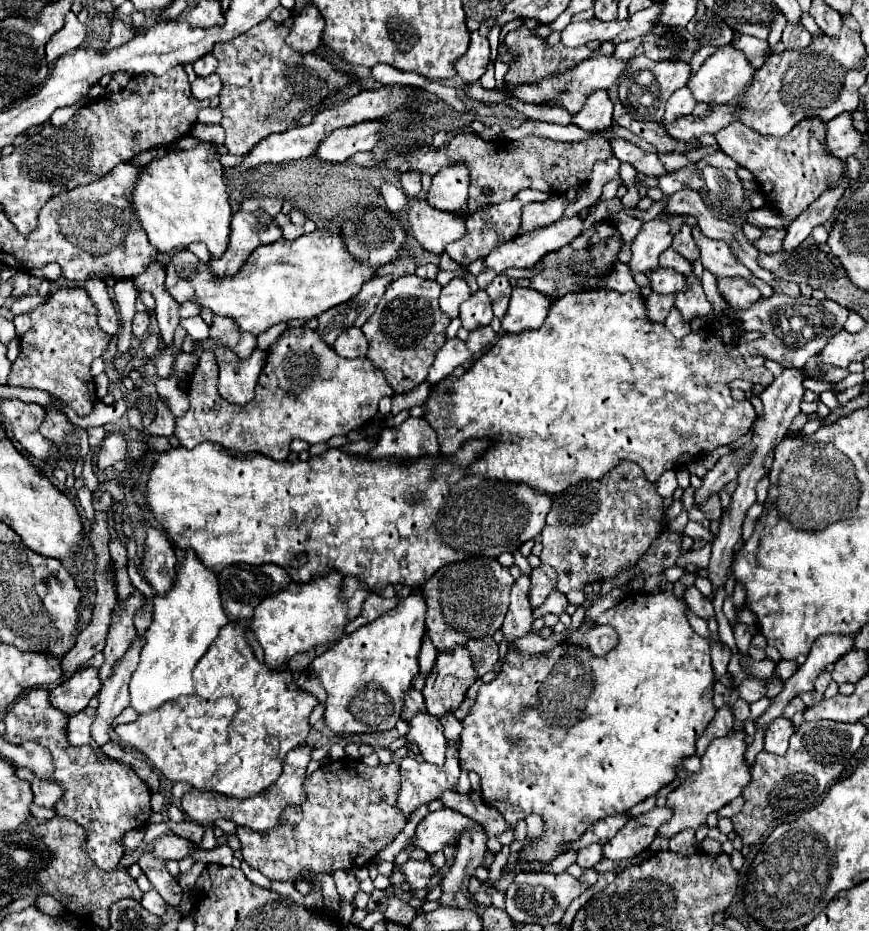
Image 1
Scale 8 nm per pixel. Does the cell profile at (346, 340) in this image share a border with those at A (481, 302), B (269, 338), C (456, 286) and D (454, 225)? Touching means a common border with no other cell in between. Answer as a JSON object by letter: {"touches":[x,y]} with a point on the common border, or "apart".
{"A":"apart","B":"apart","C":"apart","D":"apart"}

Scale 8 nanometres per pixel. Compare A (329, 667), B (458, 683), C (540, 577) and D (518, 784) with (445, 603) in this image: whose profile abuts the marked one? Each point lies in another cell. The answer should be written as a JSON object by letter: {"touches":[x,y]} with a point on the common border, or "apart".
{"A":{"touches":[426,609]},"B":{"touches":[451,649]},"C":"apart","D":{"touches":[509,603]}}

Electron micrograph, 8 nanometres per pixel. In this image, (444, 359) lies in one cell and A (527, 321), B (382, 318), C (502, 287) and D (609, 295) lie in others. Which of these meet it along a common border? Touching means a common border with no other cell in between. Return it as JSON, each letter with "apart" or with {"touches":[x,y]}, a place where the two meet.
{"A":"apart","B":{"touches":[434,359]},"C":"apart","D":{"touches":[441,379]}}

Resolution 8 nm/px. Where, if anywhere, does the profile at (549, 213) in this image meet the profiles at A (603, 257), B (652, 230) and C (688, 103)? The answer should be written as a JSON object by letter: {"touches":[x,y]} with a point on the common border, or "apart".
{"A":"apart","B":"apart","C":"apart"}

